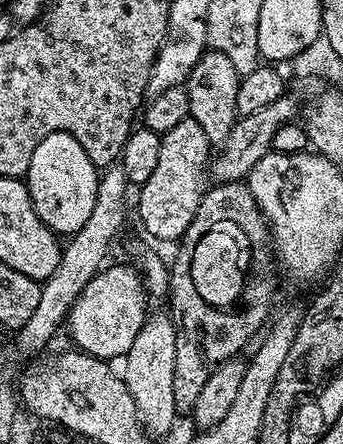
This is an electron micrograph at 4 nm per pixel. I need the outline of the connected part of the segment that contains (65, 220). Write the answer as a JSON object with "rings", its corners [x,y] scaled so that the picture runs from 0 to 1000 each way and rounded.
{"rings":[[[149,300],[149,309],[125,309],[114,327],[102,327],[102,345],[90,345],[90,372],[79,396],[85,450],[111,489],[149,518],[178,534],[210,534],[265,480],[277,462],[289,378],[254,354],[242,327],[219,318],[195,300]]]}

